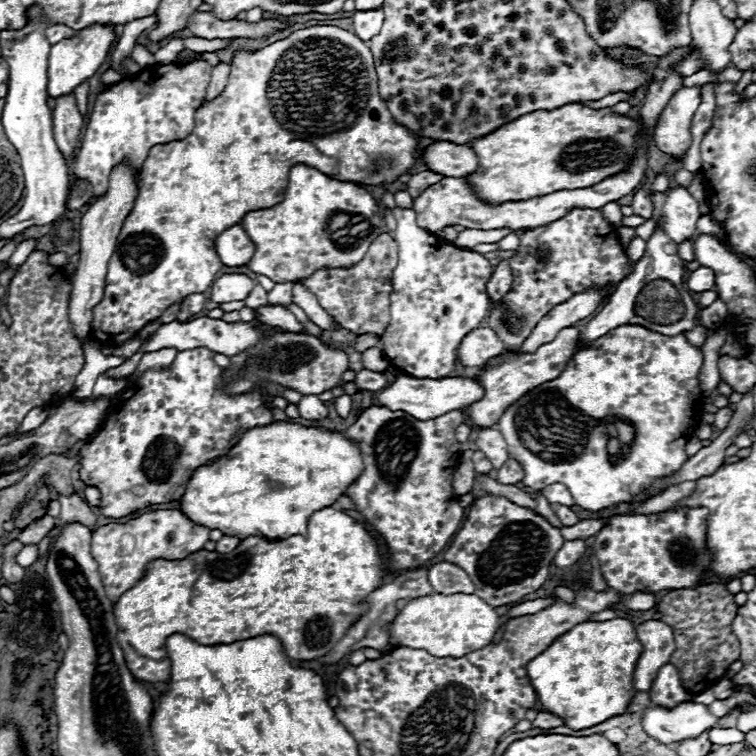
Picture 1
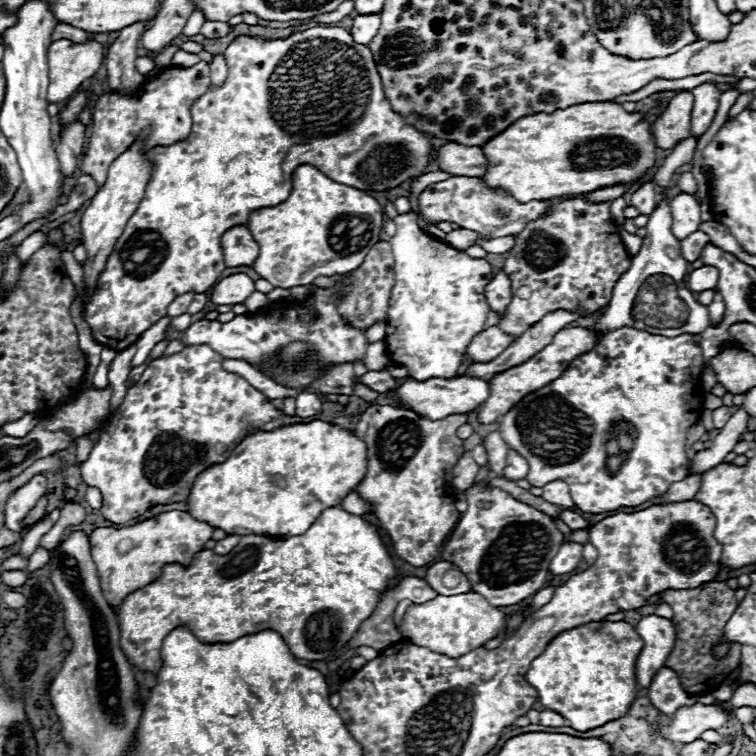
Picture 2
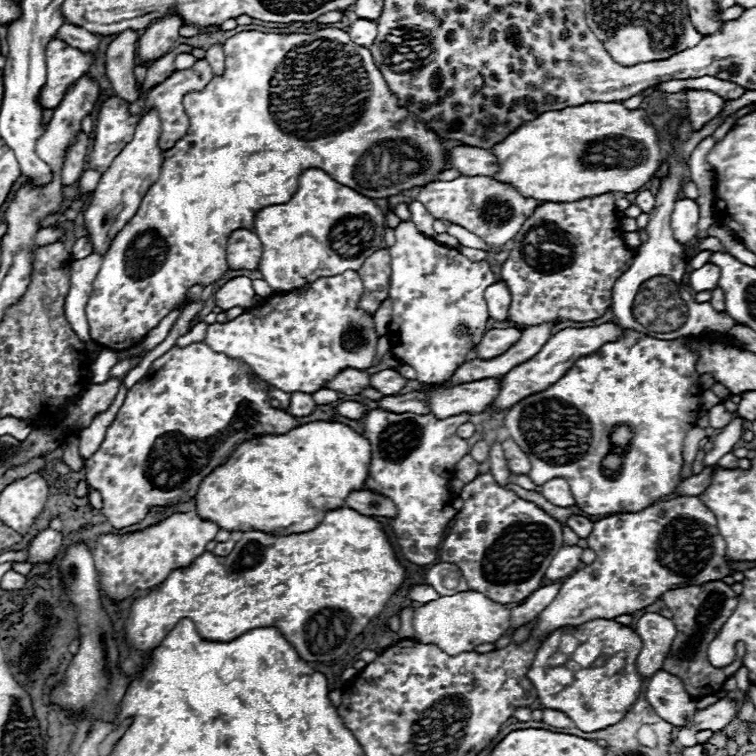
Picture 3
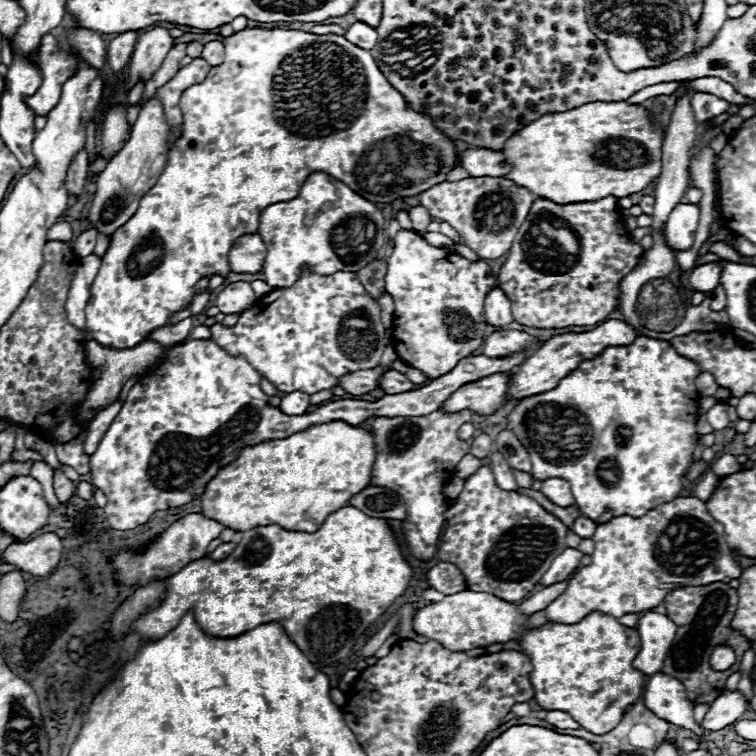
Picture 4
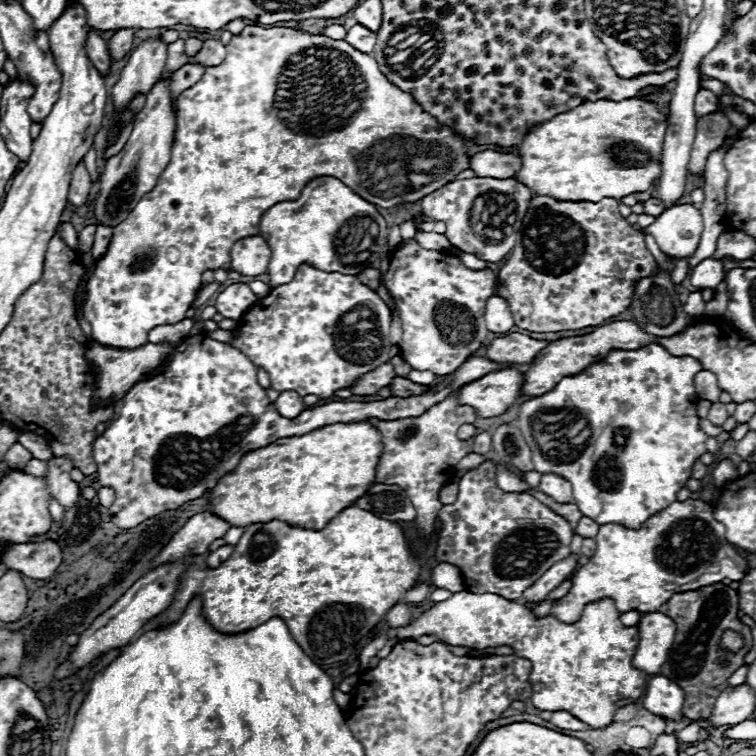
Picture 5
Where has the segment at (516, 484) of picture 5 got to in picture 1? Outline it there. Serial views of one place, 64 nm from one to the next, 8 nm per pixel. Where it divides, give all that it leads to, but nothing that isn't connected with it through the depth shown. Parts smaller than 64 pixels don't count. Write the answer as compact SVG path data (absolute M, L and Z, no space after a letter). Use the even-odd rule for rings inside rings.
M486 428L476 438L478 450L486 454L486 458L492 462L492 468L502 468L502 464L508 460L508 446L504 436L496 428Z

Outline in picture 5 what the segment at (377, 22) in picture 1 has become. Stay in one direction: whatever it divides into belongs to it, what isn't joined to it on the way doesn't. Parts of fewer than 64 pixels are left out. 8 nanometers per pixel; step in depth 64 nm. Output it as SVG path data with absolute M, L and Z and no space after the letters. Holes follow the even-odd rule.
M354 24L346 38L344 38L352 48L358 48L360 52L366 52L366 54L372 54L374 50L374 44L376 44L376 34L370 32L368 28L364 28L362 24Z

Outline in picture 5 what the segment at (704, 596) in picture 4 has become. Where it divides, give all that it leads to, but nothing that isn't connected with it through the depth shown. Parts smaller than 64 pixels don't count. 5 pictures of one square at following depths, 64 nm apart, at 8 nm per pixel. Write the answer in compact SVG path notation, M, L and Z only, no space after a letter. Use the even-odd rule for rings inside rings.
M722 582L704 586L700 590L690 590L682 594L674 594L668 602L668 616L676 620L676 640L672 644L670 656L666 664L662 666L660 674L674 680L684 692L686 692L686 704L684 704L684 716L690 720L708 720L714 710L714 702L718 694L728 686L728 678L734 670L738 670L744 664L744 656L752 648L752 634L750 630L738 622L738 592L730 586L724 586ZM730 628L734 632L740 632L746 638L746 646L728 658L726 666L718 664L718 638L720 634Z

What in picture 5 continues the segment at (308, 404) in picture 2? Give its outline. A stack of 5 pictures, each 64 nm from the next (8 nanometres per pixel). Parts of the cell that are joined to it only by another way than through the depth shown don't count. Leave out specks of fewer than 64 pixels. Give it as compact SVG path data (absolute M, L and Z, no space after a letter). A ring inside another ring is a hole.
M282 392L282 394L276 398L274 408L278 410L278 414L280 414L280 416L296 418L296 416L304 410L302 396L298 396L296 392Z

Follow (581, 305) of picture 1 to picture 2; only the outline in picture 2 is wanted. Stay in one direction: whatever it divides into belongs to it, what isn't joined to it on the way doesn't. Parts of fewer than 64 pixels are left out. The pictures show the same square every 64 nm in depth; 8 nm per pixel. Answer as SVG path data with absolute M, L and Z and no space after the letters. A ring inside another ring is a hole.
M556 310L548 316L544 316L538 324L530 326L516 342L512 342L498 358L490 362L474 362L468 366L464 376L470 378L490 378L498 372L504 372L506 368L512 368L514 364L522 364L522 360L530 360L536 352L540 352L546 344L552 342L554 334L564 328L568 322L578 320L578 314Z

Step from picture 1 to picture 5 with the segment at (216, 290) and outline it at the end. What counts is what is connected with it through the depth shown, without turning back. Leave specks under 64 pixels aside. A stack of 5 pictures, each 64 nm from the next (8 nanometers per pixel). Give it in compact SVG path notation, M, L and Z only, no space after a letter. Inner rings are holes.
M230 284L224 292L218 294L214 308L228 320L238 322L256 302L256 296L248 288L248 284Z

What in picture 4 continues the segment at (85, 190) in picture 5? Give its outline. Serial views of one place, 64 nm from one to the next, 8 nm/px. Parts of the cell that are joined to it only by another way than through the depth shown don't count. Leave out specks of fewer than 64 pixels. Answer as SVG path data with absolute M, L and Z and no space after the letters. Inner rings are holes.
M82 150L70 164L66 174L66 188L70 196L80 196L84 192L84 186L88 182L88 154Z

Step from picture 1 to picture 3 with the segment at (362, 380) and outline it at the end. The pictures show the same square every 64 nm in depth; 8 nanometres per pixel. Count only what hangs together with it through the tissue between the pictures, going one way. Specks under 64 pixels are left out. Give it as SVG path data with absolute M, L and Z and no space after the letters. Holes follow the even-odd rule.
M388 368L388 370L382 370L382 372L372 374L370 382L372 382L372 388L376 388L378 392L382 392L384 396L398 394L408 384L408 380L402 378L394 368Z

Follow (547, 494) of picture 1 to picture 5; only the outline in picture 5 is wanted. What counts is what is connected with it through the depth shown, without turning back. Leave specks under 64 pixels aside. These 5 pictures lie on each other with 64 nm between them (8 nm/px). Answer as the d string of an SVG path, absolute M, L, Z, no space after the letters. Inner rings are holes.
M542 476L538 488L560 504L568 504L572 500L572 486L562 476Z

